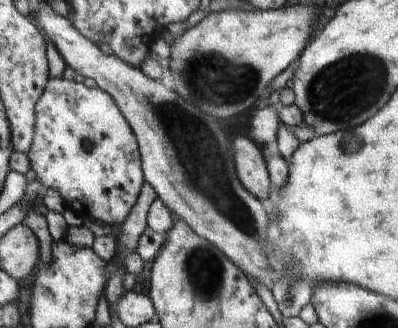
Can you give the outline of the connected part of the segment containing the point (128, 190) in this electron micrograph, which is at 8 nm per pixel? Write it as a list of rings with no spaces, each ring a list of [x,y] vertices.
[[[52,77],[41,103],[39,104],[39,123],[37,126],[37,138],[34,143],[33,151],[29,157],[32,160],[34,171],[42,185],[47,188],[53,188],[57,190],[62,197],[68,208],[80,213],[88,219],[96,219],[100,222],[104,222],[107,225],[125,225],[125,222],[129,220],[130,215],[137,208],[139,201],[141,200],[142,191],[145,191],[147,178],[145,175],[145,167],[143,165],[143,156],[141,153],[141,146],[139,143],[138,135],[134,132],[133,126],[128,122],[128,119],[122,114],[121,107],[117,105],[114,97],[102,90],[99,86],[95,89],[90,89],[86,83],[78,83],[78,81],[68,81],[64,78]]]

